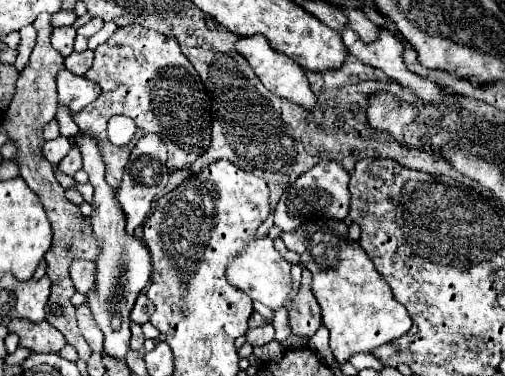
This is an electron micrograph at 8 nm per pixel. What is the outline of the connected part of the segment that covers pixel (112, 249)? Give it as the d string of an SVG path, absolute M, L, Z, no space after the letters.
M79 131L75 135L75 145L81 149L83 155L83 169L89 173L89 183L95 187L95 195L91 201L91 227L93 235L99 243L99 259L95 261L97 271L95 271L95 287L87 295L87 305L93 313L95 323L105 335L105 353L111 357L125 357L129 349L129 315L131 309L139 297L139 293L149 285L151 279L151 257L141 239L135 235L125 233L125 219L123 211L119 211L119 205L115 203L115 189L107 185L105 181L105 163L99 153L99 139L91 135L89 131Z

